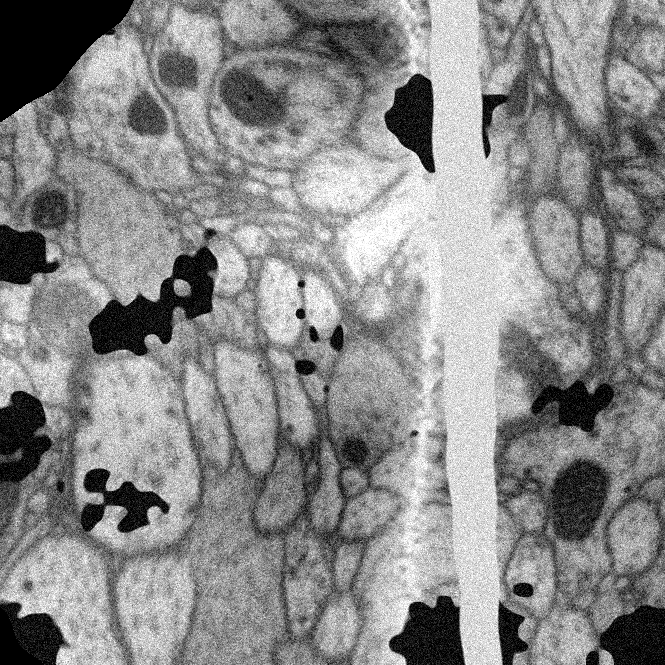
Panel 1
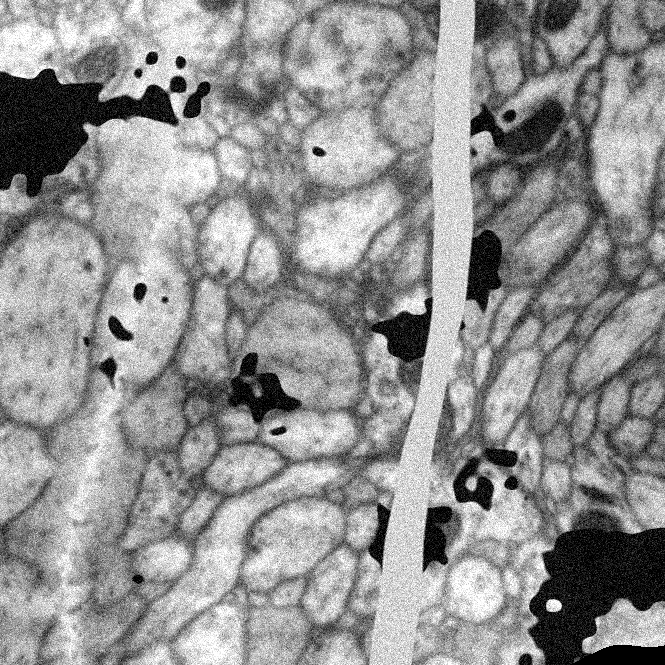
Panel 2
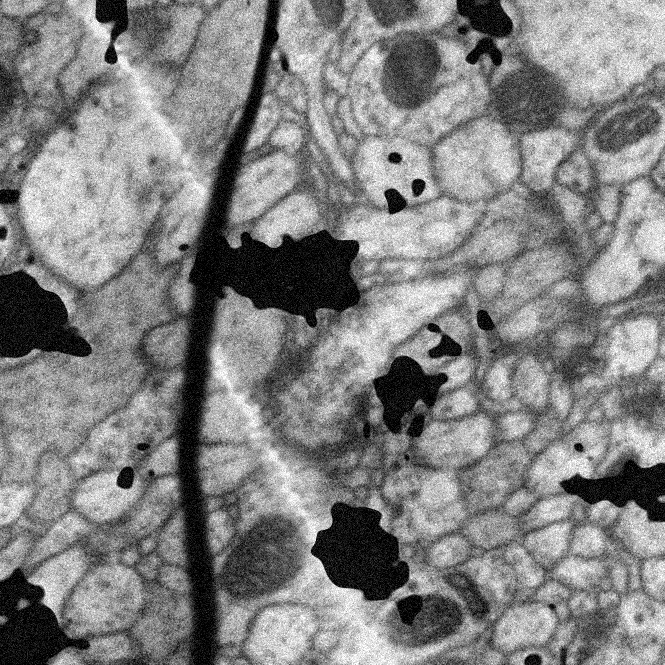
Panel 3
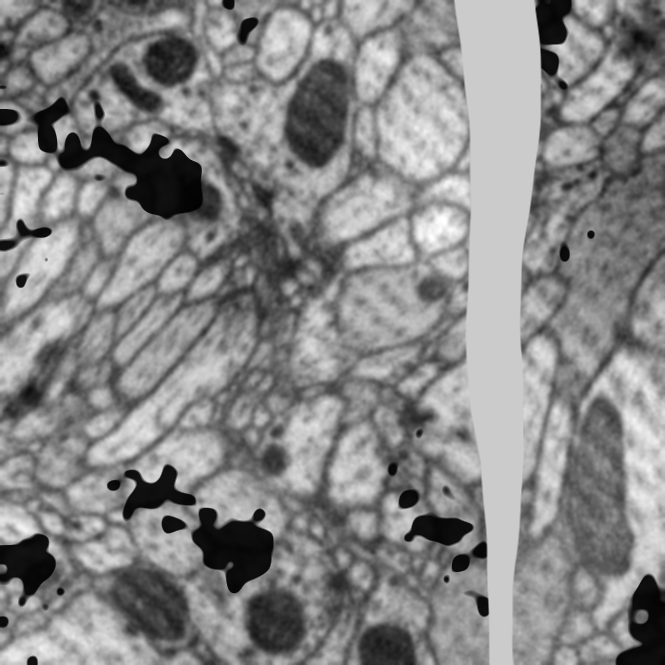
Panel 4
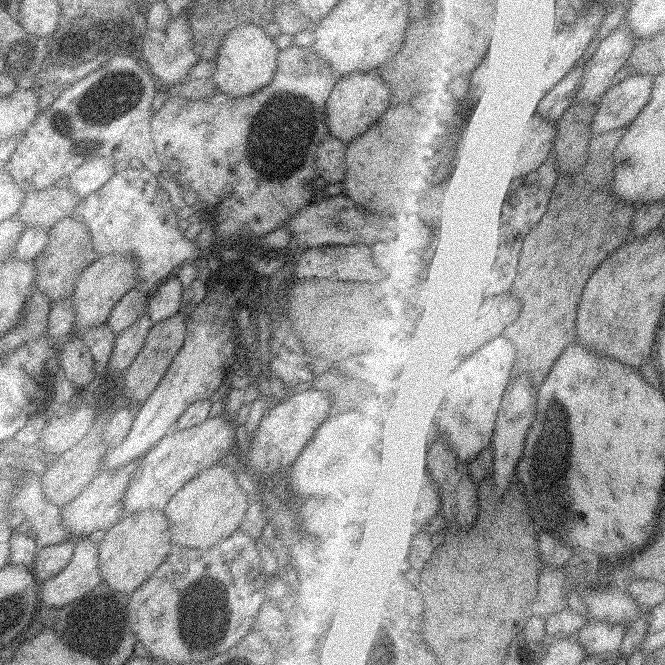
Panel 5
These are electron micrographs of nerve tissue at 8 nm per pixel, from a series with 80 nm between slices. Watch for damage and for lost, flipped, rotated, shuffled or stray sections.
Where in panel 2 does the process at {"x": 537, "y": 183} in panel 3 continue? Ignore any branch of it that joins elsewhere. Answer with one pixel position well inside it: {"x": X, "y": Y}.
{"x": 504, "y": 62}

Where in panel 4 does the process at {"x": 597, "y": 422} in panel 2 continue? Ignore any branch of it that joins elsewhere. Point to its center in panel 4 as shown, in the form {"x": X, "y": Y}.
{"x": 62, "y": 130}

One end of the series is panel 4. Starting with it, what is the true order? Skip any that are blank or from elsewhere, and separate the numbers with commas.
4, 5, 3, 1, 2

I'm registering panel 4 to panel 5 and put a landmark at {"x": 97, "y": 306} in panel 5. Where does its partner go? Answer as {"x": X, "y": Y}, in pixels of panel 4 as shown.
{"x": 151, "y": 260}

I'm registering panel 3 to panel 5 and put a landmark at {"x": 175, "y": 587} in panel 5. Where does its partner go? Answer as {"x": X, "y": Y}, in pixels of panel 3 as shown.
{"x": 439, "y": 107}

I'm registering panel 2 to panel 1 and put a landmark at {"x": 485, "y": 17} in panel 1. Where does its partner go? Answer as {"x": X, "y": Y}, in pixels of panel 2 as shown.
{"x": 535, "y": 36}

